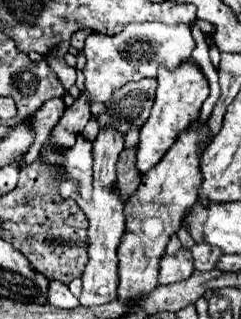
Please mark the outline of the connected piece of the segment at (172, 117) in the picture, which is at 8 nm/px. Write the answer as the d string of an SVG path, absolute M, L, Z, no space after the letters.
M194 61L182 63L176 71L166 71L166 67L158 67L158 87L152 105L152 113L148 121L140 129L140 139L136 143L136 169L146 175L174 145L182 131L188 131L190 125L198 119L200 107L208 97L208 81L202 69Z

